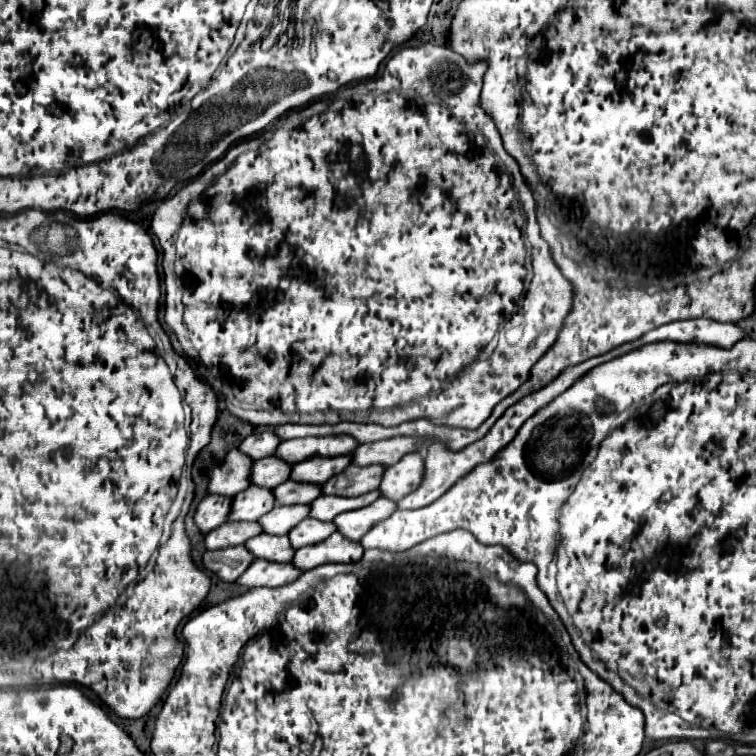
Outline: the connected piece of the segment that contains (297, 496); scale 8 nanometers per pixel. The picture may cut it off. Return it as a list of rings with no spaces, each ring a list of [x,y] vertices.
[[[287,480],[287,482],[279,484],[273,490],[273,494],[279,504],[311,504],[315,498],[321,496],[321,486],[309,484],[309,482]]]

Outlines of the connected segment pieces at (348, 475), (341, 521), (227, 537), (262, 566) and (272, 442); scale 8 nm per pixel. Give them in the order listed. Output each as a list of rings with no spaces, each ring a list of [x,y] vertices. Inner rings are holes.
[[[349,464],[349,468],[345,468],[345,472],[333,476],[327,484],[323,484],[323,494],[335,494],[335,496],[367,494],[367,492],[379,488],[383,472],[385,472],[385,466],[381,466],[381,464],[373,464],[373,466]],[[343,480],[351,480],[351,484],[345,484]]]
[[[379,498],[367,508],[361,508],[355,512],[345,512],[343,516],[337,516],[333,522],[337,524],[337,530],[345,538],[359,542],[361,536],[365,536],[365,532],[369,532],[369,528],[387,520],[395,510],[397,510],[397,502],[393,502],[389,498]]]
[[[225,522],[207,534],[205,546],[207,550],[239,546],[239,544],[245,544],[249,538],[259,536],[261,532],[263,528],[259,522]]]
[[[257,558],[245,570],[245,574],[237,580],[237,584],[247,586],[247,588],[255,588],[255,586],[277,588],[277,586],[283,586],[283,584],[295,582],[301,574],[303,574],[303,570],[293,566],[291,562],[289,564],[279,564],[279,562],[269,562],[269,560]]]
[[[267,430],[267,432],[251,434],[249,438],[245,438],[241,442],[239,450],[245,452],[247,456],[251,456],[253,460],[259,460],[259,458],[265,458],[265,456],[273,456],[279,444],[281,444],[281,438],[273,430]]]

